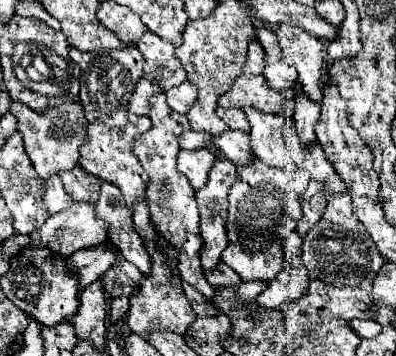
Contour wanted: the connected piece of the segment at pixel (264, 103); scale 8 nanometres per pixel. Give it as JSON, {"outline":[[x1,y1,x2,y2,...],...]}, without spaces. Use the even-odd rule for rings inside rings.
{"outline":[[257,40,249,42,247,60,237,82,219,98,223,108,255,108,267,114,279,114,289,104,285,102,285,92,269,90,263,78,263,58,265,50]]}

